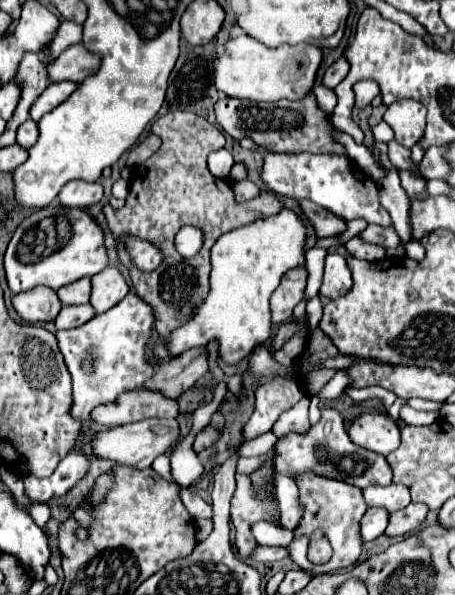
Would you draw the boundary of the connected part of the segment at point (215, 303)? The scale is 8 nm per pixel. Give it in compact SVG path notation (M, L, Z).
M281 209L271 217L261 217L223 233L211 249L211 289L205 301L187 323L173 329L169 337L159 337L153 343L153 365L169 361L193 347L207 349L213 339L219 345L219 357L227 365L237 365L247 359L255 345L271 337L269 297L287 271L305 265L305 241L307 227L291 209Z

